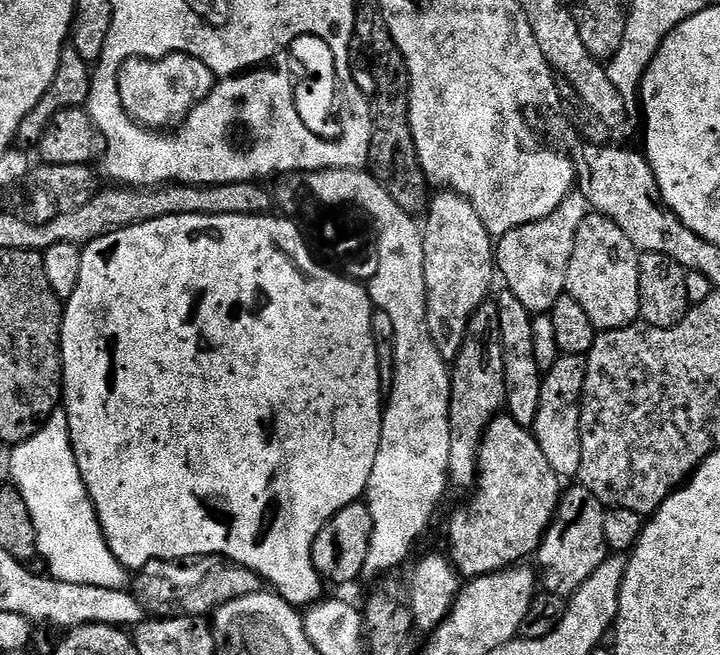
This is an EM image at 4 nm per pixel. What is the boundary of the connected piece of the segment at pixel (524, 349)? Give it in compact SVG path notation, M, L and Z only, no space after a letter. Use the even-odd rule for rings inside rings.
M501 291L502 294L495 301L498 306L498 322L500 323L500 337L502 338L502 346L504 347L504 373L506 374L506 386L508 387L508 398L506 401L507 415L514 418L514 422L518 422L523 428L531 429L536 423L536 415L538 414L538 402L540 401L540 382L542 379L542 367L536 361L536 332L532 329L533 313L526 310L526 306L522 306L522 302L518 302L518 298L514 298L514 294L510 291Z

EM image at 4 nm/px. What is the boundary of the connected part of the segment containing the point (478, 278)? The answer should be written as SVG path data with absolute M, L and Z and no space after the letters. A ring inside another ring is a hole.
M440 190L431 197L426 209L428 221L423 221L424 253L426 254L426 290L428 291L428 329L438 354L446 362L455 361L468 329L468 319L480 304L489 299L488 287L494 276L494 237L482 226L478 210L465 196L451 190Z

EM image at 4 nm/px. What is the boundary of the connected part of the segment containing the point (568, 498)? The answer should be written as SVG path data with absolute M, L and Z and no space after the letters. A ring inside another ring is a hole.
M583 486L563 489L560 505L540 542L540 548L534 554L534 560L540 563L538 580L544 592L555 596L570 598L580 589L582 582L602 566L610 554L606 542L606 529L602 527L606 505L590 490Z

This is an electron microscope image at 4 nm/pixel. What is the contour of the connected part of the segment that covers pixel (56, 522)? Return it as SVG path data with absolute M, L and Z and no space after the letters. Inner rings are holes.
M57 410L37 427L36 433L26 442L15 445L11 449L12 457L8 460L8 468L12 471L11 483L19 489L26 507L33 519L34 530L37 531L37 550L39 559L48 563L47 571L52 579L62 582L78 582L78 586L106 586L106 590L125 590L129 587L129 569L122 567L118 558L110 550L106 538L102 534L102 526L98 522L96 507L88 496L86 486L82 482L82 474L76 465L74 450L70 442L68 415Z

